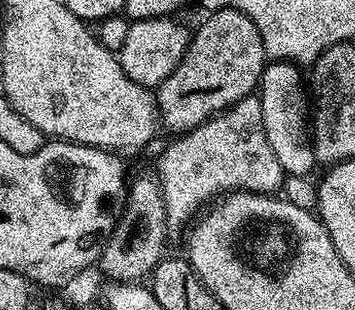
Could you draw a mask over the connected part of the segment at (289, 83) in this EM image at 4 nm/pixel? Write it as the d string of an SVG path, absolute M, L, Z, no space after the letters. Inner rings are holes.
M271 61L265 65L258 87L266 140L269 141L278 164L282 165L289 177L307 177L316 166L310 133L310 102L305 79L303 82L299 70L301 69L295 63Z

